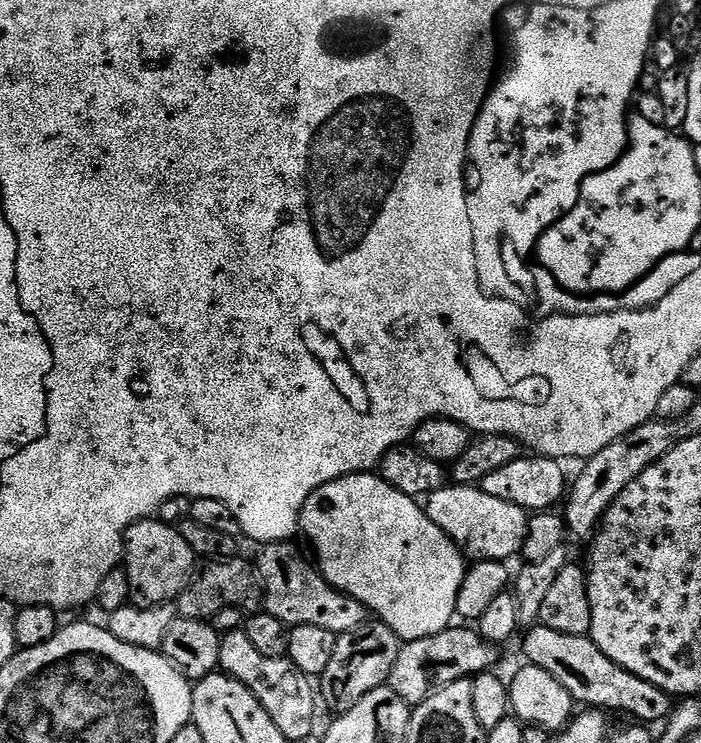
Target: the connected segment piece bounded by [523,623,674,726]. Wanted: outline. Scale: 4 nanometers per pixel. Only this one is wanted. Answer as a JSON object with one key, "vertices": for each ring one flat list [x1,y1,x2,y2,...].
{"vertices":[[541,623,529,627,525,632,528,633,524,636,523,659,546,670,546,674,554,674,554,678,558,678,558,682,566,686,577,705,584,704,580,706,607,710,609,713,625,712,636,719,633,721,643,722,648,726,667,721,674,707,673,697,606,658,606,654,602,654,602,650,598,650,596,643,588,636,558,634,558,630,550,630]]}

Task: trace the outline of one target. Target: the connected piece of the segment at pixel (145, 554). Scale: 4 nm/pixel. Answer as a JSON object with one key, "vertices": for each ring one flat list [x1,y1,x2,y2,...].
{"vertices":[[159,518,140,520,124,535,122,567,130,578,130,601,135,607,153,608,175,601,188,587,197,564,198,557,182,538,179,527,163,524]]}

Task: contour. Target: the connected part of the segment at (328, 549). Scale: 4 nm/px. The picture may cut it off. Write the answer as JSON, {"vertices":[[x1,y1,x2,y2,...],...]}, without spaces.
{"vertices":[[357,474,343,476,314,490,300,516,303,535,308,535,316,551,314,560,324,579,339,592,358,598,369,613,376,615,377,612,382,623,405,641,426,638,453,623,458,590,462,590,466,571,464,553,428,517,427,511,416,504,419,503,413,497,394,490,394,486,381,480,379,475]]}

